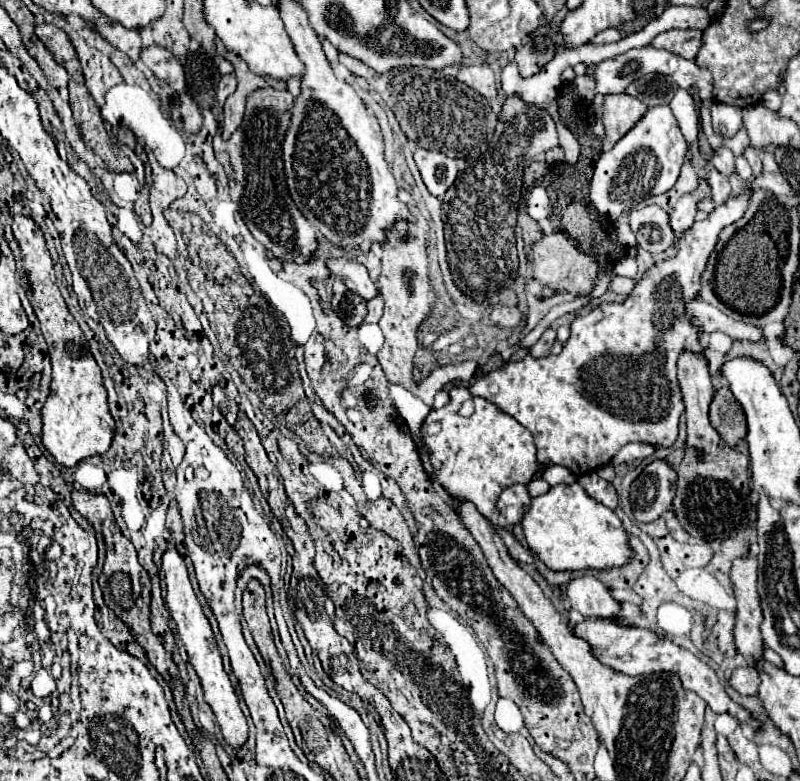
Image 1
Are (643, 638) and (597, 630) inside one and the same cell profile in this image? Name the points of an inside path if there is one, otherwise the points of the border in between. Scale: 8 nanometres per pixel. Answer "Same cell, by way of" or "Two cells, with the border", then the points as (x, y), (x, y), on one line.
Same cell, by way of (644, 635)

